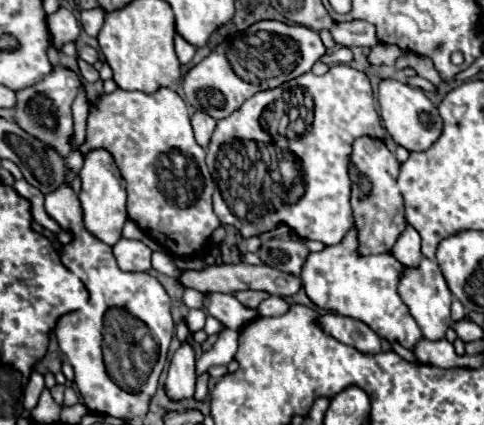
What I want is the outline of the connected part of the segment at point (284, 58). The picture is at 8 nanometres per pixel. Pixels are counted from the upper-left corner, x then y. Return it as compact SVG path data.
M271 19L257 21L245 31L225 39L209 53L209 57L189 69L183 79L183 91L187 101L197 111L203 111L219 121L237 111L237 107L241 107L241 103L255 93L279 87L281 83L311 71L313 63L323 55L325 45L313 29Z

